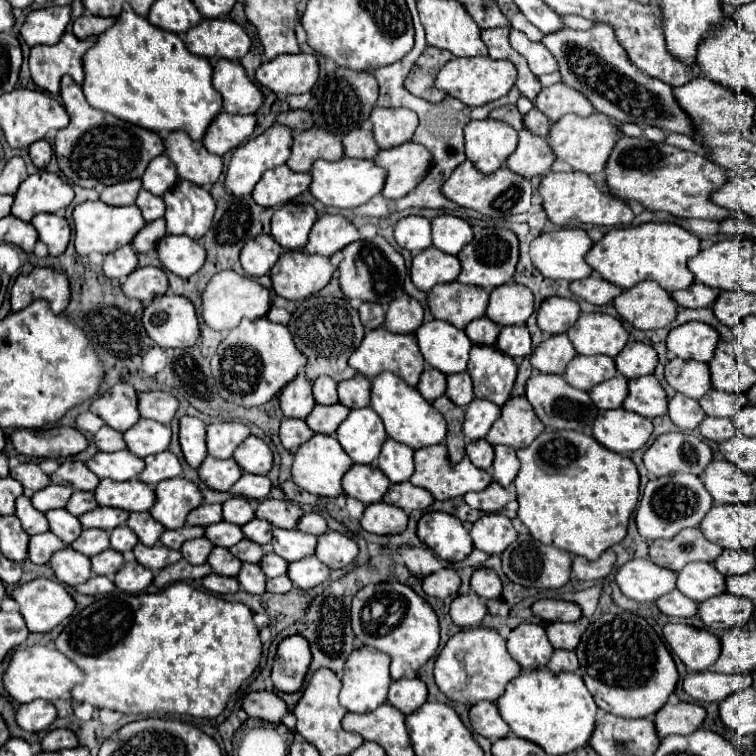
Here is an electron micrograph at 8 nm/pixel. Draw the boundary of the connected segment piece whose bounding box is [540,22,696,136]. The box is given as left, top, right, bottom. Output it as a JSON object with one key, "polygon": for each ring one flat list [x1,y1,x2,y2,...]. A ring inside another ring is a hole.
{"polygon":[[596,22,590,30,562,28,560,32,546,34,540,42,556,56,562,82,584,94,596,112,606,114,616,122,634,122,638,126,656,126,664,132,696,136,690,118,672,96,672,86,636,68,610,24]]}

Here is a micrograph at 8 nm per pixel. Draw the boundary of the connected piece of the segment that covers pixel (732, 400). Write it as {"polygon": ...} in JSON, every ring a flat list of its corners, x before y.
{"polygon":[[712,388,698,402,708,416,732,420,736,416,736,412,746,404,746,398,732,394,732,392,720,392,720,390]]}

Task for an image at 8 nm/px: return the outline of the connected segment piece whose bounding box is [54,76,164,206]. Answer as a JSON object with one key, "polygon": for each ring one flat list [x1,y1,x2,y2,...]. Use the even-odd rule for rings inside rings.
{"polygon":[[62,76,60,98,70,116,70,124,64,130,58,130,56,140,54,140,56,160,58,160,62,174,70,182,82,188,98,190,102,186,108,186,100,194,100,200,104,204,110,204,110,206,134,204,142,188,142,180,134,180,134,178,142,178,148,162,164,152,162,138,152,130,138,128,134,124,118,120,112,114,92,108,84,98,82,88,70,76]]}

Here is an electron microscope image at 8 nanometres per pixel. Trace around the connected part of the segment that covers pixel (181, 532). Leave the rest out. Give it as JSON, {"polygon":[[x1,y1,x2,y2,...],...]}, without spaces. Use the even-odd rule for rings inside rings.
{"polygon":[[182,526,178,530,164,530,164,534,160,536,160,544,164,544,166,548,178,550,182,546,182,542,186,542,190,538,200,538,200,536,204,536,204,528,200,528,200,526]]}

